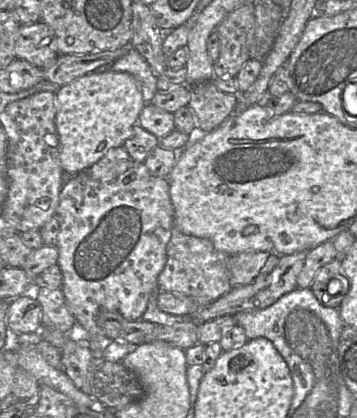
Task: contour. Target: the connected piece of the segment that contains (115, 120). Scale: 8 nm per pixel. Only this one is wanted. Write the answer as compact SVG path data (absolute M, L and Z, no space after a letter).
M91 72L61 86L55 94L55 126L60 139L59 162L66 175L76 175L107 152L123 147L145 106L141 85L128 72Z

